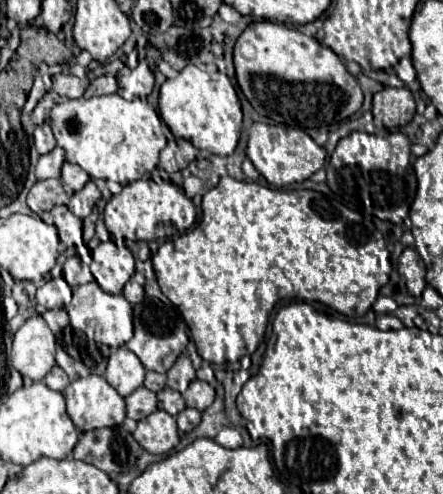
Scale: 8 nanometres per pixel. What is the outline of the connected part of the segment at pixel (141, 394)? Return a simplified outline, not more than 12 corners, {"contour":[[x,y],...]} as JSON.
{"contour":[[145,387],[127,395],[127,417],[141,421],[157,411],[157,395]]}

